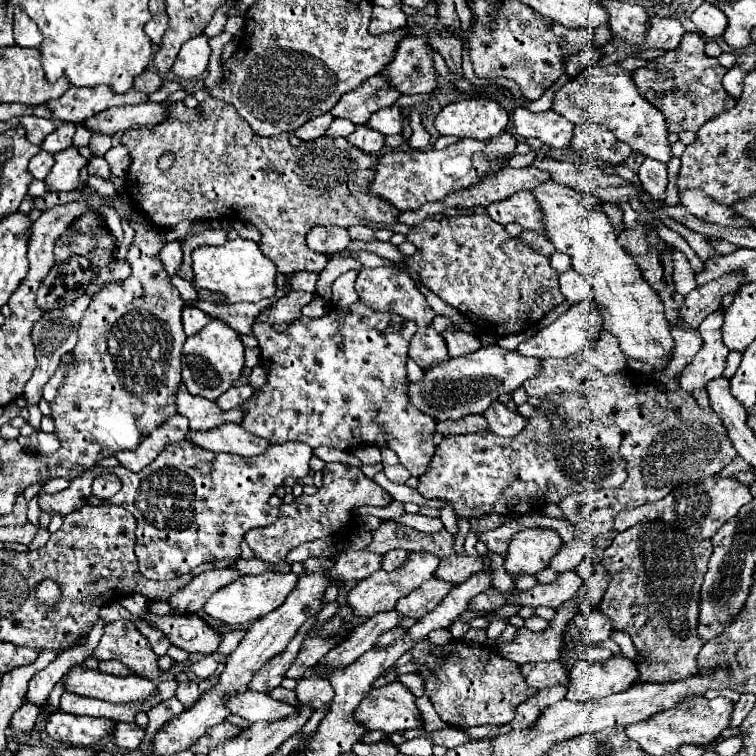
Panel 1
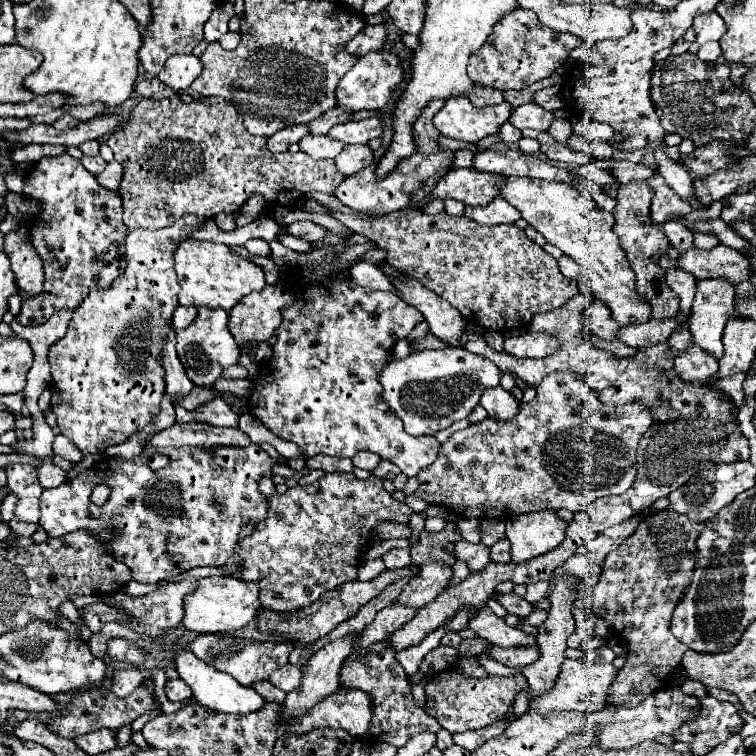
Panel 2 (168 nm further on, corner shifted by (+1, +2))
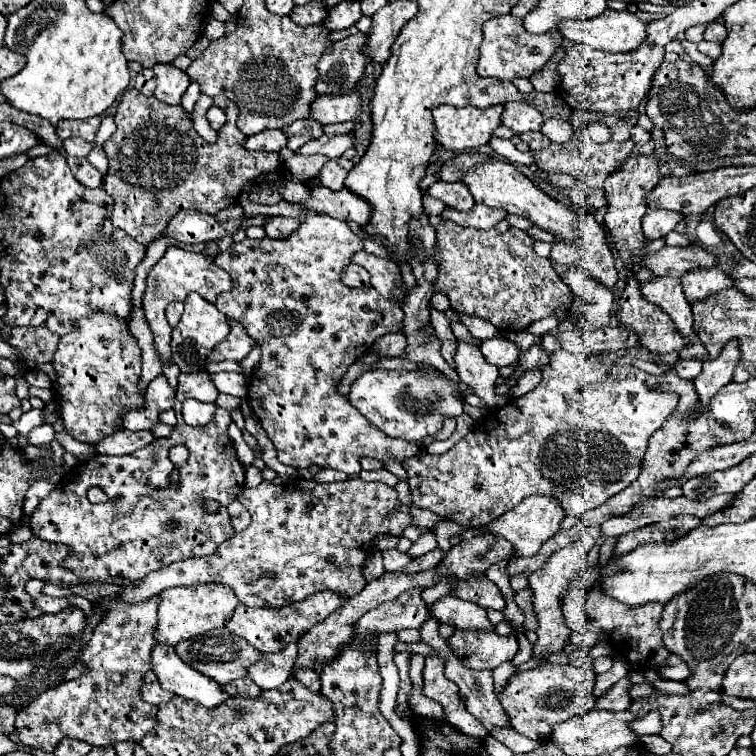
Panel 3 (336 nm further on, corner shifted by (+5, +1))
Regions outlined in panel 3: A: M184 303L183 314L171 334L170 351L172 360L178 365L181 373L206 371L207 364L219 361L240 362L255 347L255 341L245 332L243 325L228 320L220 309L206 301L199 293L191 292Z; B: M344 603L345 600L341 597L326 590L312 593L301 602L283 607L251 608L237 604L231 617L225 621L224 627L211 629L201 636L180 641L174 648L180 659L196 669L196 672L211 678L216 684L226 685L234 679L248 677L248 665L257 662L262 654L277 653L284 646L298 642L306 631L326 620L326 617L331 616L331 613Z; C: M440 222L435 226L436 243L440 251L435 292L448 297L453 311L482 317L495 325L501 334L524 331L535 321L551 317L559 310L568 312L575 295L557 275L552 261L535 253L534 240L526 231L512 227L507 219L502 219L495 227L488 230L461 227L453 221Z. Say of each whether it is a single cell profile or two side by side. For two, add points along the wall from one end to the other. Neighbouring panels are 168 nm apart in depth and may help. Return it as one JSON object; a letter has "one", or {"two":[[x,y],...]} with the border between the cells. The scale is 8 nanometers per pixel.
{"A":{"two":[[230,320],[228,333],[225,338],[206,355],[205,360],[208,363]]},"B":{"two":[[224,627],[244,638],[261,654]]},"C":"one"}

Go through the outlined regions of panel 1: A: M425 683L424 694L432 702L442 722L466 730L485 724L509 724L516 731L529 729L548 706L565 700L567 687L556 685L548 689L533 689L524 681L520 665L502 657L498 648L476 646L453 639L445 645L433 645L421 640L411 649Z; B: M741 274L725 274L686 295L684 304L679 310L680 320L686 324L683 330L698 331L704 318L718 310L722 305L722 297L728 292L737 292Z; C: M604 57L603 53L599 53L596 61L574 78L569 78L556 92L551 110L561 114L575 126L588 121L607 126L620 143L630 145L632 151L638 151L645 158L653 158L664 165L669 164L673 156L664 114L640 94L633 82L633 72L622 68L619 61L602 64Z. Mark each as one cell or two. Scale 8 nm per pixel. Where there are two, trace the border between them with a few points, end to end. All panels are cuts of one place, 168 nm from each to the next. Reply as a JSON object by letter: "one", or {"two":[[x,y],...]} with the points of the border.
{"A":{"two":[[537,690],[515,710],[510,722]]},"B":"one","C":"one"}

